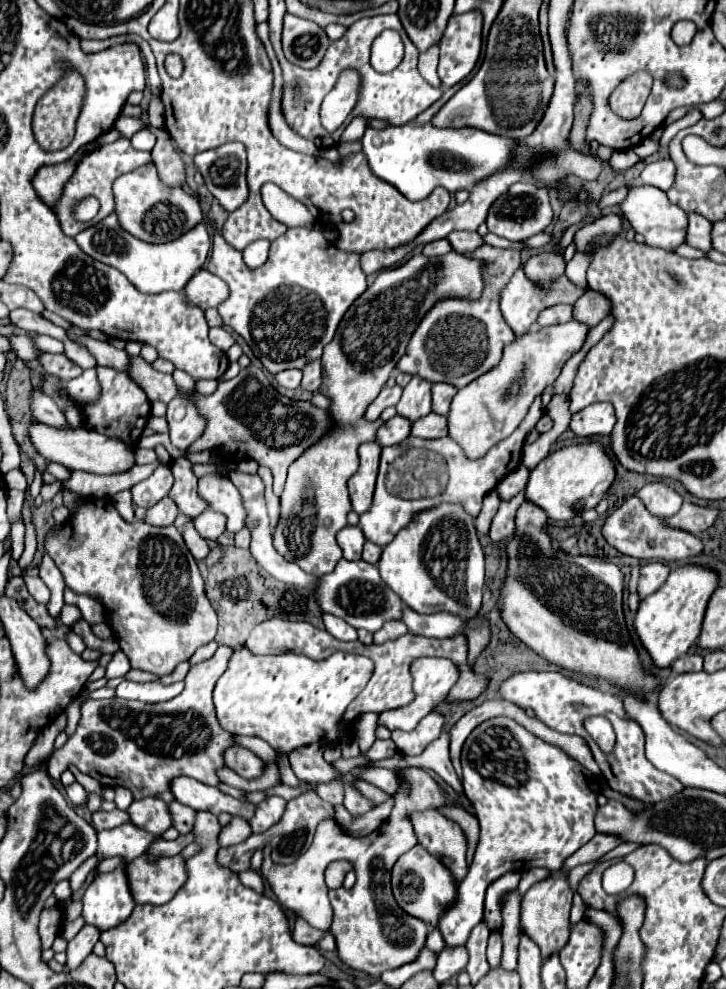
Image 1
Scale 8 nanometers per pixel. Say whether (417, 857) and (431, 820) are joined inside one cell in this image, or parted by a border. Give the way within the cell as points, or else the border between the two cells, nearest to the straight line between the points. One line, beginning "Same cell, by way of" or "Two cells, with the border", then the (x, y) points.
Two cells, with the border (418, 843), (425, 847), (425, 850), (428, 850), (433, 856), (440, 858), (449, 869), (456, 883), (458, 883)

